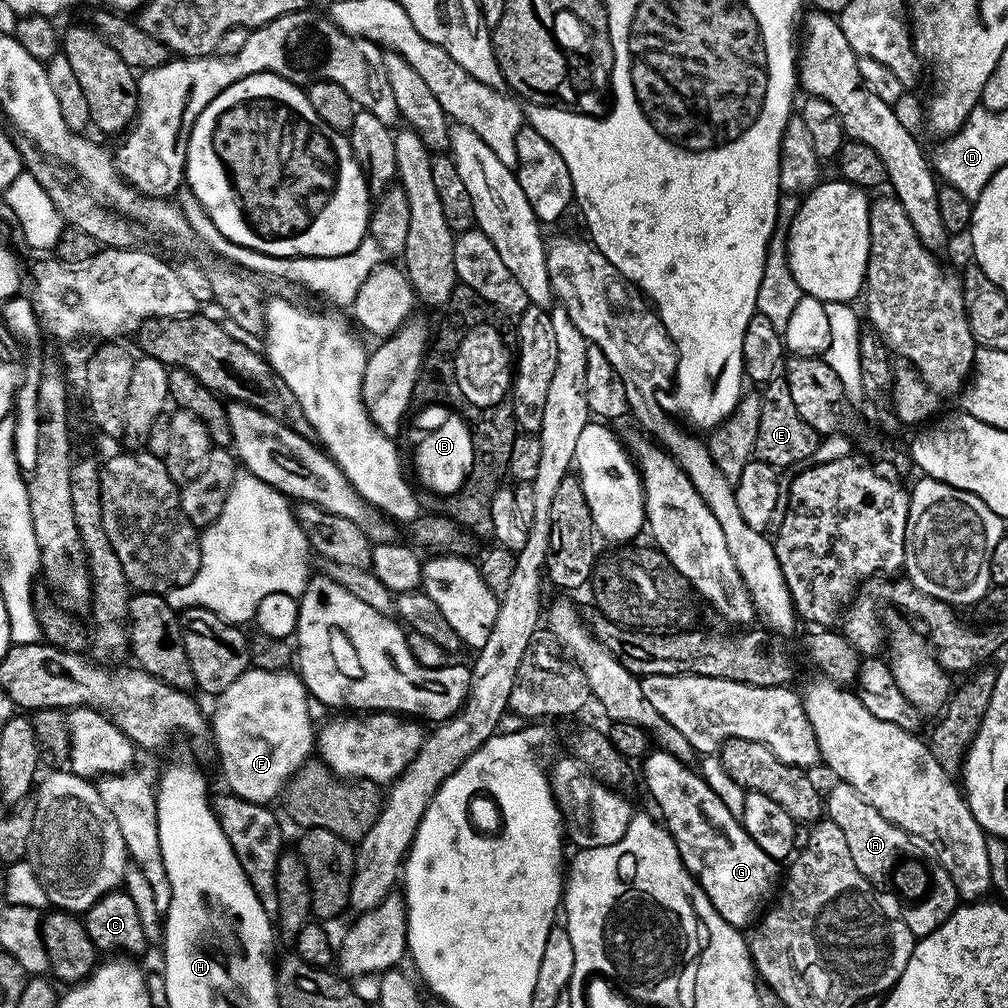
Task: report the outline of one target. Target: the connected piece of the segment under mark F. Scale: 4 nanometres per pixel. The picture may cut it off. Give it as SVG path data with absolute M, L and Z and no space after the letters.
M250 666L232 685L226 686L226 690L215 697L214 704L216 704L216 709L213 710L212 716L210 712L210 736L212 732L212 740L216 743L216 752L220 755L220 772L224 775L225 782L228 783L227 791L238 798L246 798L246 802L271 805L272 799L275 796L277 799L283 793L284 785L287 784L288 779L310 759L314 752L314 724L312 728L312 716L308 713L310 697L307 688L304 687L304 681L292 670L275 672Z

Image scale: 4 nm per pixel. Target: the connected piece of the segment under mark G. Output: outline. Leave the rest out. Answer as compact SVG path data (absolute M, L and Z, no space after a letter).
M661 750L649 751L648 755L643 757L643 764L642 784L648 787L649 794L656 799L656 804L660 807L659 815L678 846L684 869L698 881L706 898L710 898L714 910L718 910L718 914L722 914L722 918L730 922L730 926L744 930L747 929L747 924L755 925L777 895L778 885L782 880L781 869L780 872L776 869L779 868L778 862L770 858L770 854L766 854L766 850L762 850L762 846L754 842L754 838L750 838L743 823L726 810L721 798L714 794L714 790L710 790L710 786L706 786L695 767Z

